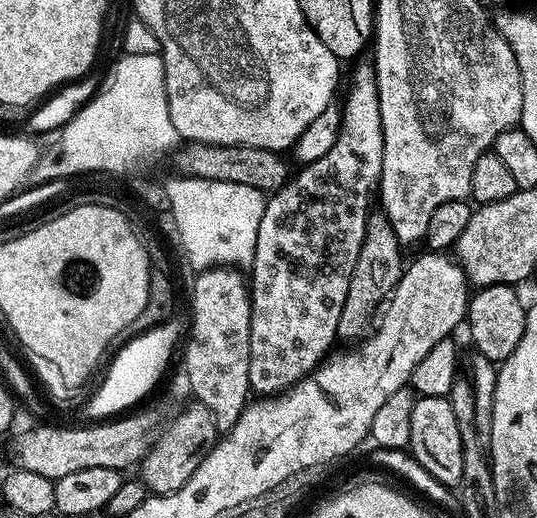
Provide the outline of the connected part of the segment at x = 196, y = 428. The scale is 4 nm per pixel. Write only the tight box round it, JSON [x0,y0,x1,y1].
[141,402,217,496]

